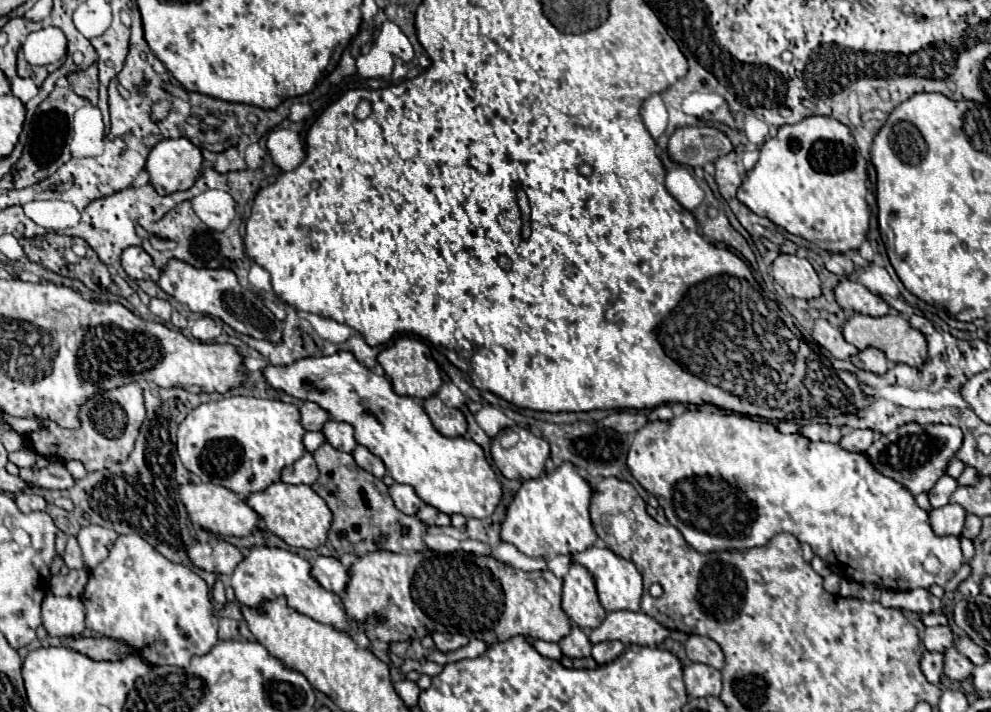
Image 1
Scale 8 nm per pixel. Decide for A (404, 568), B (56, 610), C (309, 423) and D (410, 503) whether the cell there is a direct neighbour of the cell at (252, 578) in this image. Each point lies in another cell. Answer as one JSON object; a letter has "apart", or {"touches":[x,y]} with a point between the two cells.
{"A":{"touches":[346,612]},"B":"apart","C":"apart","D":"apart"}

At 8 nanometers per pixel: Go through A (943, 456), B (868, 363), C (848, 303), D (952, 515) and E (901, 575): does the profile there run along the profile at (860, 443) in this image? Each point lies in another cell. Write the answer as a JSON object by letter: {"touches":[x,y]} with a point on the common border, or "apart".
{"A":{"touches":[871,443]},"B":"apart","C":"apart","D":"apart","E":{"touches":[850,450]}}

